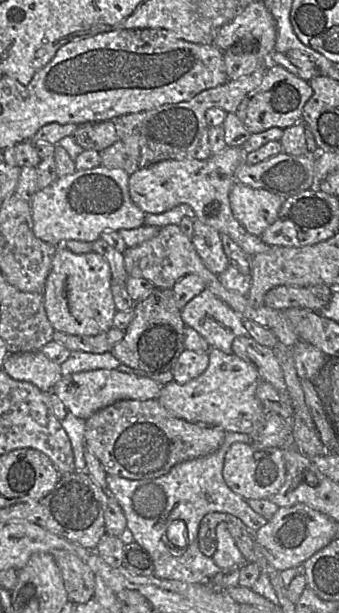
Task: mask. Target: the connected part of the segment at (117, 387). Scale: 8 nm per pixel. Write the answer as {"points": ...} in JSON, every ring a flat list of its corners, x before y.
{"points":[[100,368,62,376,53,386,53,391,64,403,68,412,86,420,96,411,120,399,155,399,163,385,156,380,118,369]]}

